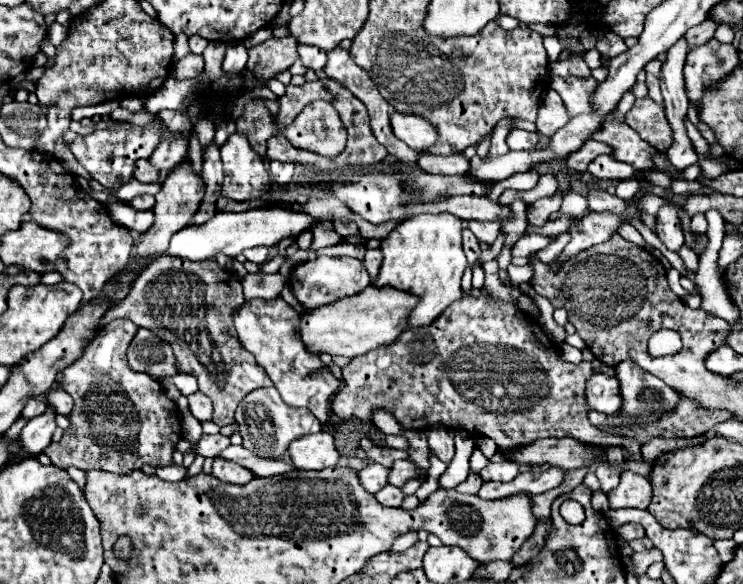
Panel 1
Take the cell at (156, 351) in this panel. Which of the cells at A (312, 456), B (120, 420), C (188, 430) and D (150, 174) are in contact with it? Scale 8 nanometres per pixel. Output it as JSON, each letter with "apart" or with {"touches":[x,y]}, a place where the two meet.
{"A":"apart","B":{"touches":[128,363]},"C":"apart","D":"apart"}

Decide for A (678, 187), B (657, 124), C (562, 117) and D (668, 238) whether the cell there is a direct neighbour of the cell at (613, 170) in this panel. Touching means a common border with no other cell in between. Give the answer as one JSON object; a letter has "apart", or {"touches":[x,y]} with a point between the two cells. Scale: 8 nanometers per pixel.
{"A":"apart","B":"apart","C":"apart","D":"apart"}

